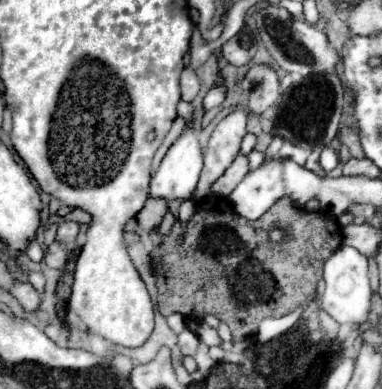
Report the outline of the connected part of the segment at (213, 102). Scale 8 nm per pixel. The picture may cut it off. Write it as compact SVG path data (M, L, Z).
M218 79L216 85L214 85L214 87L206 93L206 97L204 97L204 103L202 103L204 111L208 111L208 109L212 109L212 107L218 107L218 105L224 101L224 93L226 93L226 89L224 89L222 81Z

